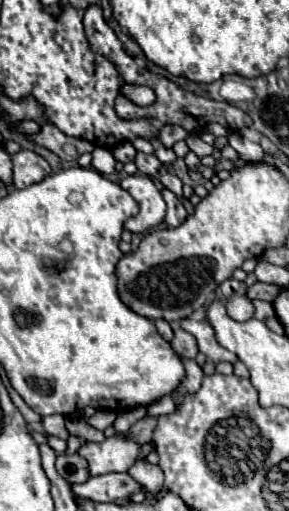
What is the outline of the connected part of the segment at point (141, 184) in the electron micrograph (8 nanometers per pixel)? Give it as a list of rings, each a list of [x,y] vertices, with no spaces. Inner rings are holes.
[[[131,175],[131,177],[125,177],[119,185],[139,203],[139,213],[133,215],[131,219],[127,219],[123,225],[127,231],[145,233],[147,229],[151,229],[163,221],[165,201],[163,201],[161,193],[157,191],[151,177]]]

